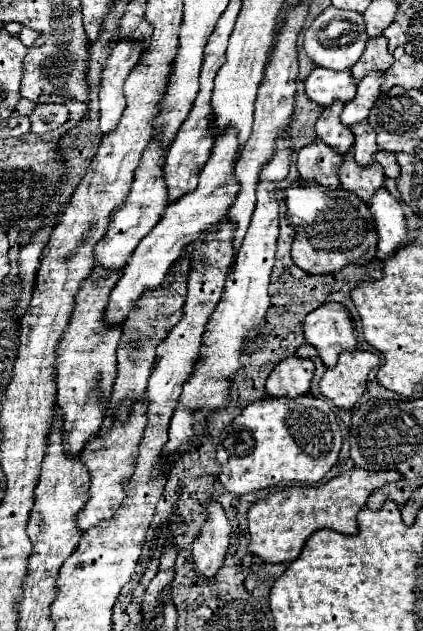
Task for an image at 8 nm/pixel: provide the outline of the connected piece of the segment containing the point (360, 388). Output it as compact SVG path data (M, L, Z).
M346 351L340 355L338 365L328 369L320 381L324 397L332 399L342 409L352 409L362 397L368 373L380 363L380 357L370 351Z

